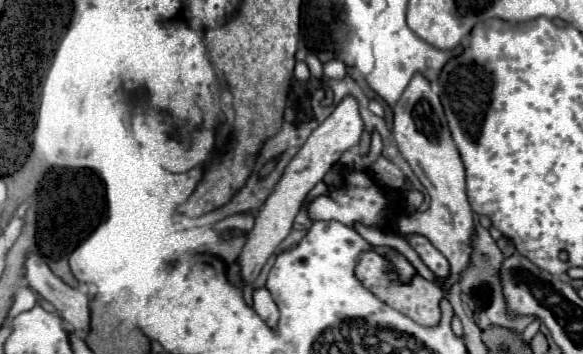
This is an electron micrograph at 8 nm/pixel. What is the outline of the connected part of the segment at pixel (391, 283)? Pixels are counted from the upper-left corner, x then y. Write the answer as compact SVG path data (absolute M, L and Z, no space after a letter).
M361 252L359 256L359 262L357 262L357 268L355 268L355 276L357 280L369 290L373 292L381 302L389 304L391 308L395 308L397 312L409 316L411 320L415 320L417 324L421 326L437 326L439 320L441 320L441 306L439 302L443 300L443 290L437 288L433 282L427 282L423 280L421 276L415 276L411 280L411 284L399 284L395 280L395 274L391 272L391 264L377 252Z

